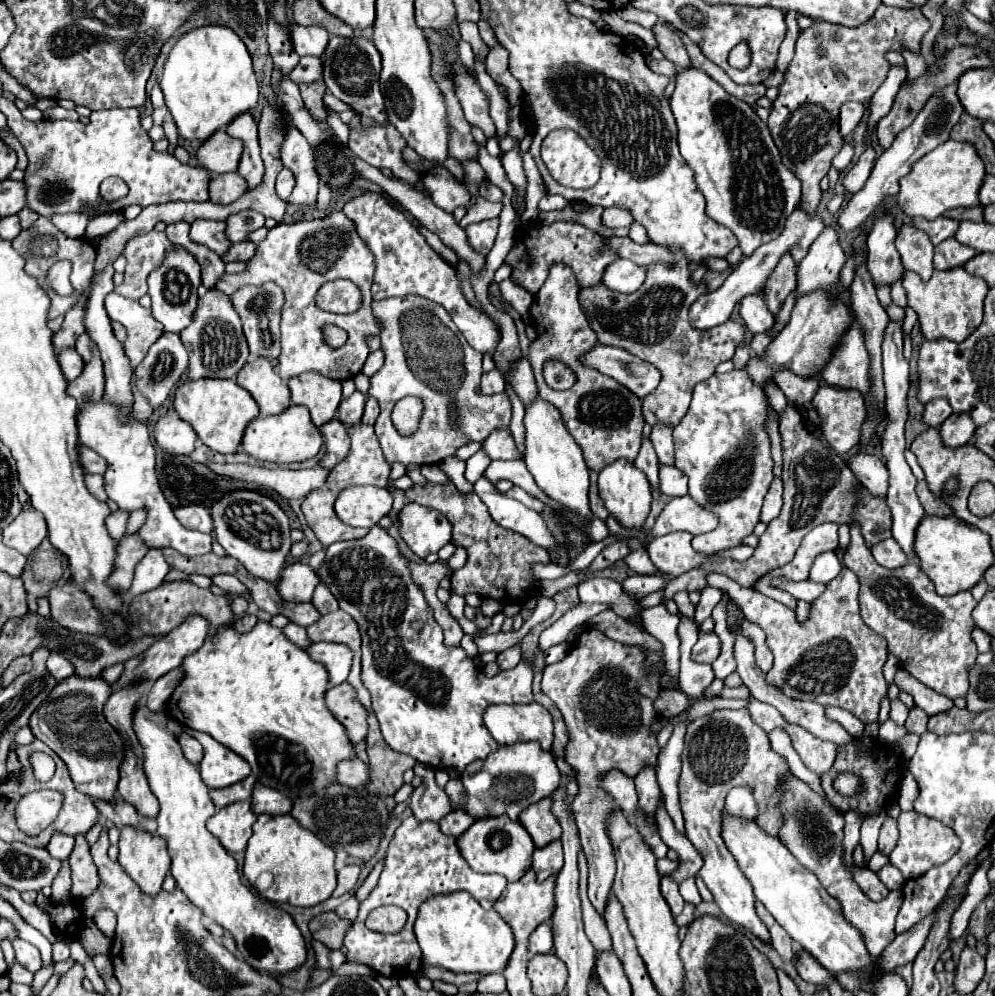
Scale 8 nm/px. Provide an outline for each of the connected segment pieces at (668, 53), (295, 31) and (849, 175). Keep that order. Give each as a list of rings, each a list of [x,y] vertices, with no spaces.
[[[658,19],[656,25],[652,27],[652,33],[654,33],[656,41],[658,41],[658,49],[664,53],[664,57],[668,61],[672,61],[680,69],[686,69],[686,67],[692,65],[690,59],[688,59],[688,53],[684,49],[684,43],[680,39],[680,35],[674,33],[664,21]]]
[[[288,23],[288,35],[290,35],[290,43],[294,53],[302,55],[314,55],[320,57],[326,49],[326,41],[328,41],[328,31],[320,25],[298,25],[298,23]]]
[[[868,149],[862,153],[858,163],[852,165],[844,175],[842,183],[844,183],[844,189],[848,195],[852,195],[864,187],[864,181],[868,179],[872,167],[874,167],[874,149]]]

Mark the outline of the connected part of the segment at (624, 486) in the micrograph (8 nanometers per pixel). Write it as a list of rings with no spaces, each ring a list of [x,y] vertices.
[[[618,459],[610,465],[606,465],[600,471],[598,477],[598,489],[602,499],[606,501],[606,509],[626,527],[626,529],[640,529],[650,513],[650,501],[652,501],[652,489],[646,479],[646,475],[634,465],[634,461]]]

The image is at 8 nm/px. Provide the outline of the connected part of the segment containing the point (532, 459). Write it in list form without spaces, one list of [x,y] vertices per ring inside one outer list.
[[[538,395],[526,405],[524,429],[524,463],[538,487],[578,515],[592,515],[588,507],[588,467],[584,463],[582,449],[578,449],[578,443],[566,429],[560,411]]]

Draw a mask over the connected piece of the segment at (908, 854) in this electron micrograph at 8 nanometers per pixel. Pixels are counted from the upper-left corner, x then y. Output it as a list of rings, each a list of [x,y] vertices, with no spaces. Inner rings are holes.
[[[900,813],[898,817],[898,845],[896,849],[890,853],[890,863],[900,869],[900,873],[904,875],[904,879],[910,877],[918,877],[920,873],[926,873],[928,869],[932,869],[934,865],[942,865],[946,863],[960,847],[960,839],[954,835],[954,831],[946,825],[942,825],[940,821],[934,821],[930,817],[922,817],[920,813]],[[954,843],[956,843],[956,851],[954,851]]]

